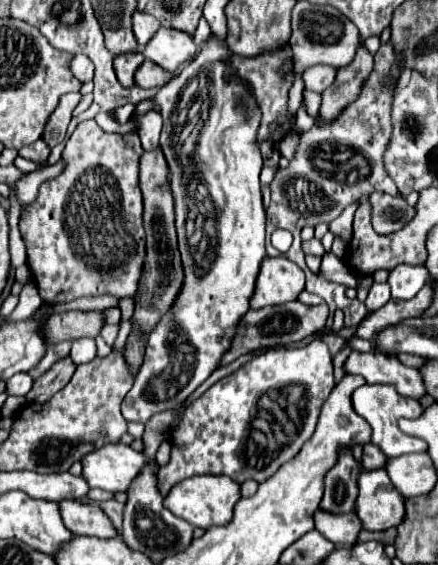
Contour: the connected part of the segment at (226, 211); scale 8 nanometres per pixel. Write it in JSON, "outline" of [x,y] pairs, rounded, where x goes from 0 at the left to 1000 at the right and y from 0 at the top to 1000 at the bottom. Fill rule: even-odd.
{"outline":[[[479,60],[461,92],[356,170],[315,181],[288,219],[263,223],[247,198],[228,198],[215,209],[240,234],[292,237],[315,234],[311,209],[320,202],[365,188],[374,209],[365,258],[388,297],[406,432],[425,478],[416,520],[342,591],[324,655],[279,712],[279,733],[292,747],[333,747],[356,729],[420,712],[498,651],[543,566],[571,542],[566,531],[580,517],[594,464],[607,453],[607,375],[594,340],[598,273],[589,258],[598,198],[571,152],[548,135],[516,142],[516,106],[530,106],[530,99],[534,92],[516,71]],[[447,216],[461,216],[466,227],[447,248],[443,273],[429,276],[416,269],[416,244],[425,227]],[[457,322],[475,333],[466,347],[457,347]]]}

